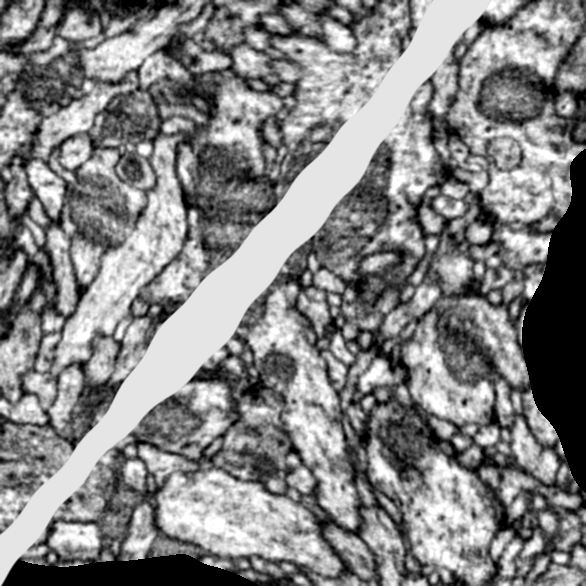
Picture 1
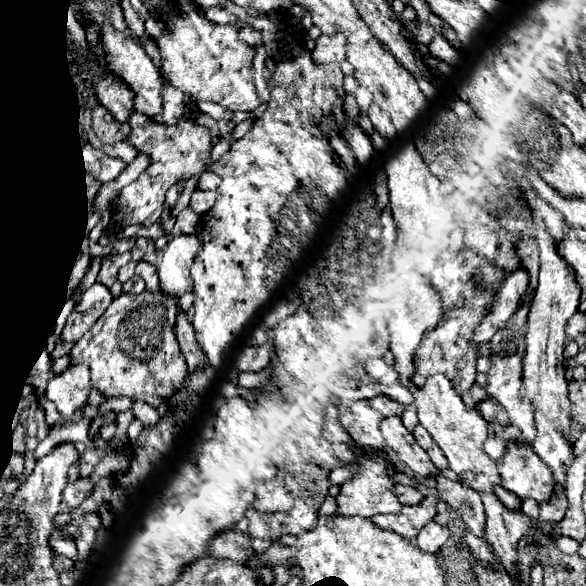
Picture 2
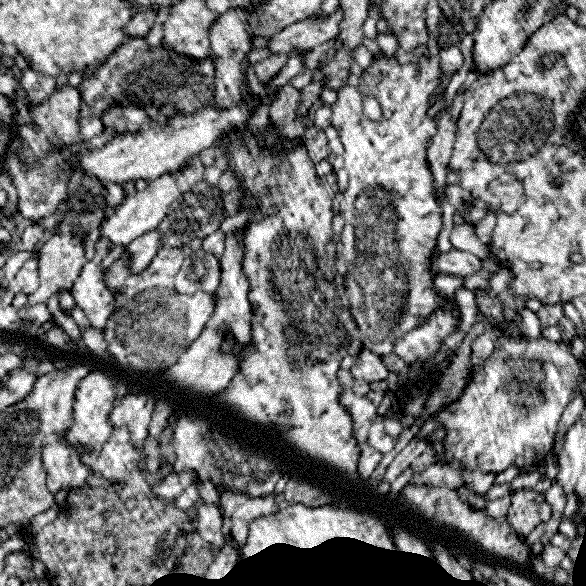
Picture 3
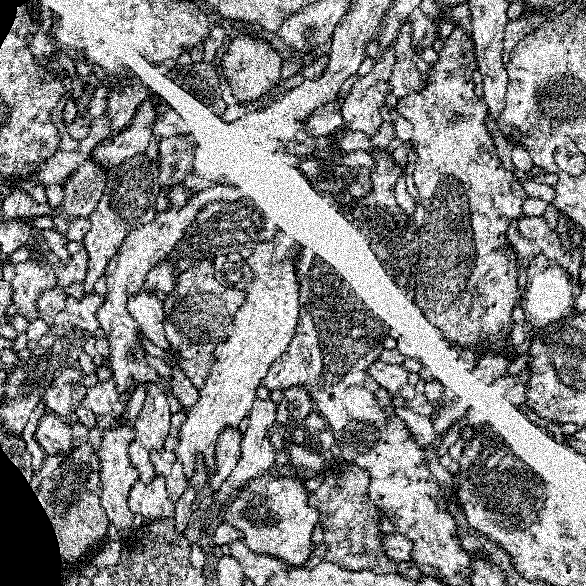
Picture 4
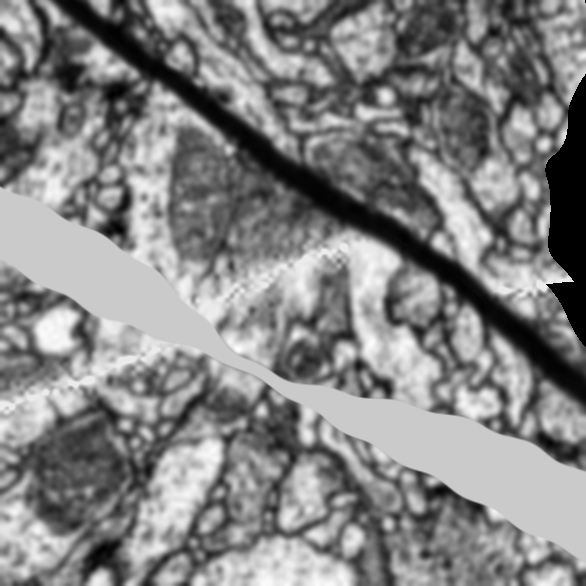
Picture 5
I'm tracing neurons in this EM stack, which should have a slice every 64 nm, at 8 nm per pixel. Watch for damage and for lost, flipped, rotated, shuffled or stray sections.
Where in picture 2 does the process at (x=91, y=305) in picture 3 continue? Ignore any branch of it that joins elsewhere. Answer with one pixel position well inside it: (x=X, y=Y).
(x=505, y=298)

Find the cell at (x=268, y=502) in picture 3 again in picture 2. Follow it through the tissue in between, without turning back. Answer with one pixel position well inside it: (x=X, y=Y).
(x=405, y=525)

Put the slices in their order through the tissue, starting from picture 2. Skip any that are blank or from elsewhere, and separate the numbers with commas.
2, 5, 4, 1, 3

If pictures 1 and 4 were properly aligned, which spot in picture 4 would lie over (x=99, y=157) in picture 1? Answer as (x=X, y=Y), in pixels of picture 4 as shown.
(x=194, y=270)

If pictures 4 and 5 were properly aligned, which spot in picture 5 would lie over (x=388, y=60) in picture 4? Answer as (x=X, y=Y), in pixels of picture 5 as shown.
(x=201, y=38)

